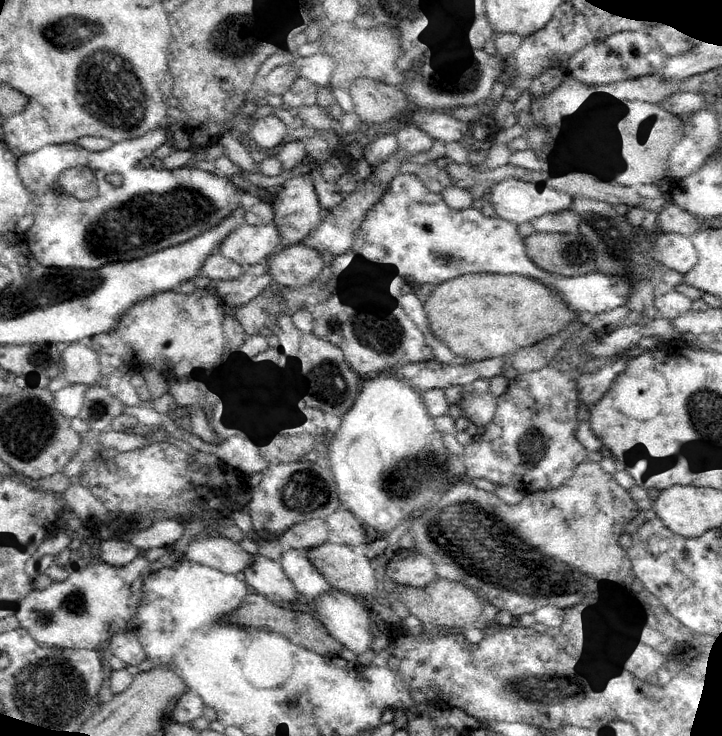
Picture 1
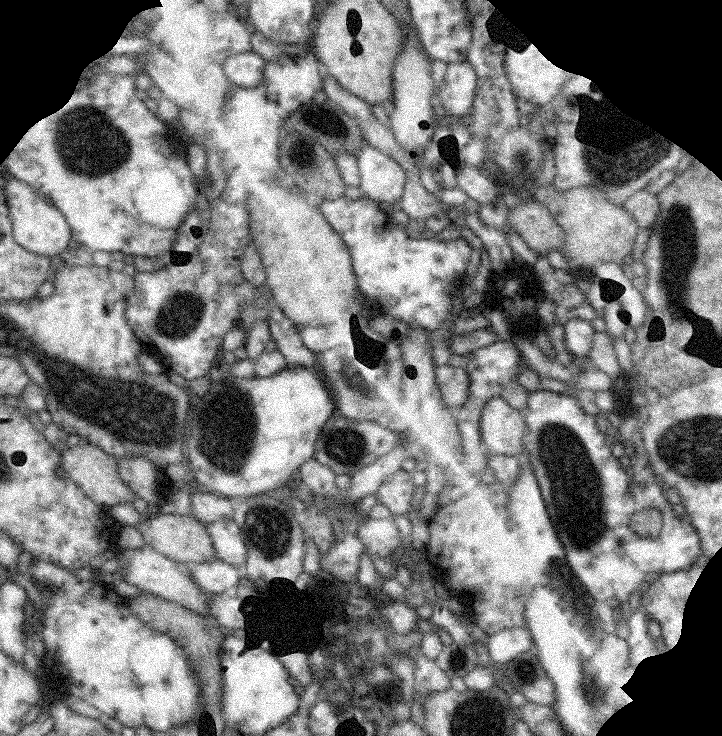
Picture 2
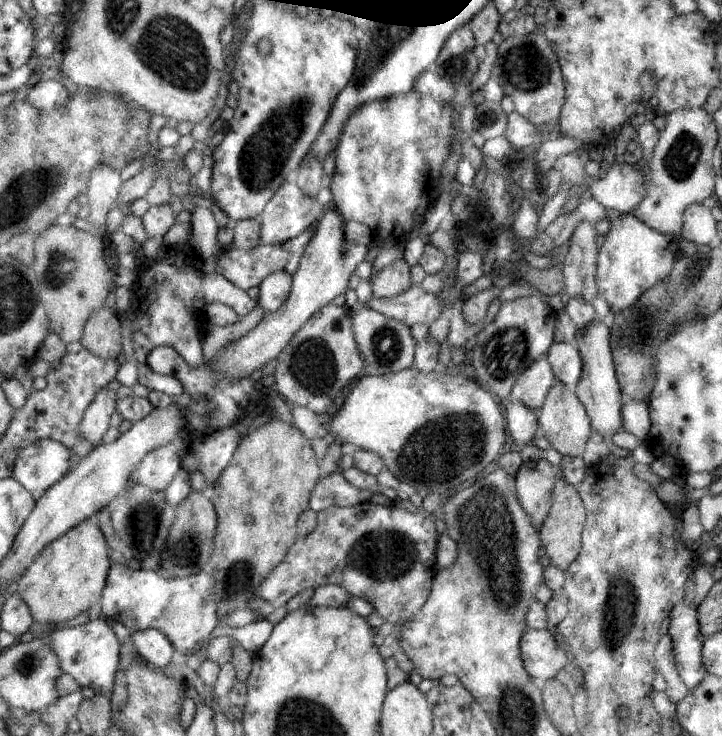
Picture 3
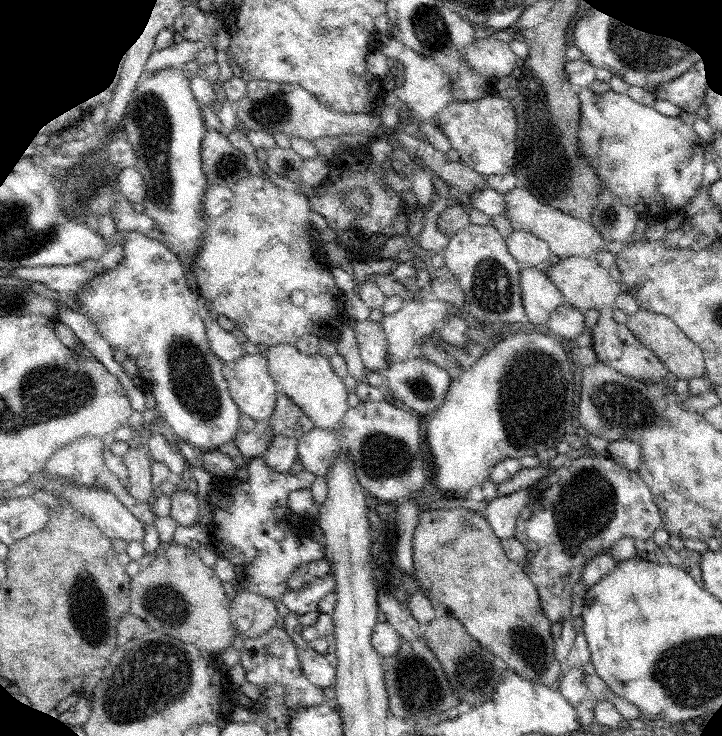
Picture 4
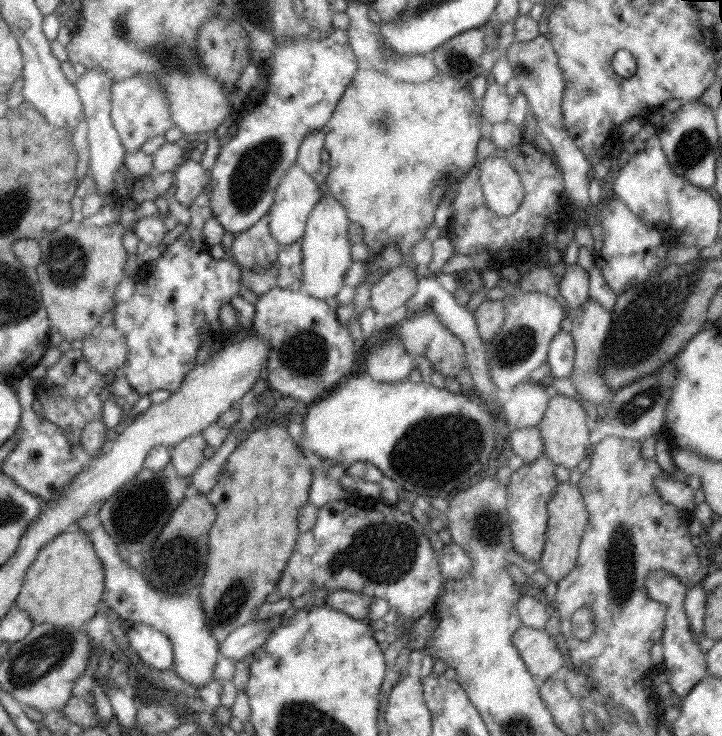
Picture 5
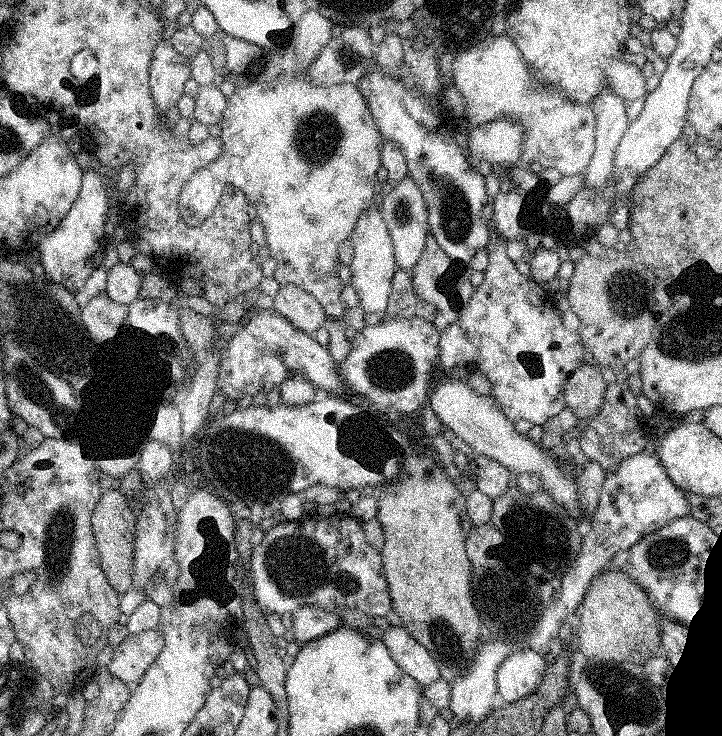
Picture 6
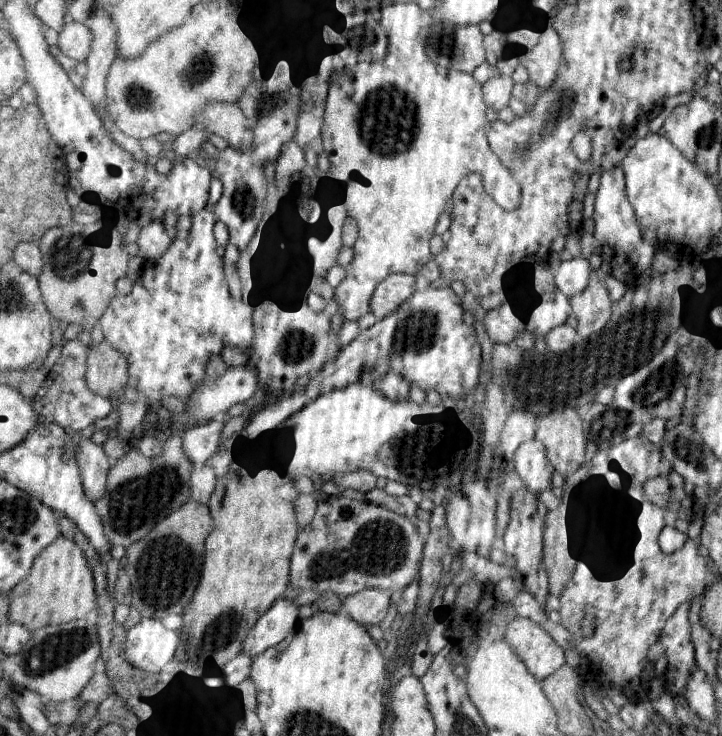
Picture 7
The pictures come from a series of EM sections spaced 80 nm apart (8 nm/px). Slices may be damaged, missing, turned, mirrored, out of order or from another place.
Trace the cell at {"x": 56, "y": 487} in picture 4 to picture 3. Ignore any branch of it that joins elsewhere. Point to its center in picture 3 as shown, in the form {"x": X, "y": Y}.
{"x": 106, "y": 185}

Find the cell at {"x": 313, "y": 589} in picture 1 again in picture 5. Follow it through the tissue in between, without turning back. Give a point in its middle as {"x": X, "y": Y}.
{"x": 560, "y": 359}

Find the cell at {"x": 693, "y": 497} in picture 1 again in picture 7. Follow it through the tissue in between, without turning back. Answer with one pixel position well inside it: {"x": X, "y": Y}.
{"x": 415, "y": 728}

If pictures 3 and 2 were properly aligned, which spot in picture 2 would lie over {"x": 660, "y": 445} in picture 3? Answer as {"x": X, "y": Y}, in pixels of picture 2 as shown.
{"x": 96, "y": 599}

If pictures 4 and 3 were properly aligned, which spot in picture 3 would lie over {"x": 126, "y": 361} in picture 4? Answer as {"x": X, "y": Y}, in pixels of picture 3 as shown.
{"x": 240, "y": 94}

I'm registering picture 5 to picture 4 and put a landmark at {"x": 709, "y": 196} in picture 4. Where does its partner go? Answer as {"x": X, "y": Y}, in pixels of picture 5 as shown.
{"x": 708, "y": 479}

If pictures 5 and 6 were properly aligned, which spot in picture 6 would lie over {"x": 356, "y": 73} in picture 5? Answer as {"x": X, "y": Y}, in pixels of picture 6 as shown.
{"x": 352, "y": 92}

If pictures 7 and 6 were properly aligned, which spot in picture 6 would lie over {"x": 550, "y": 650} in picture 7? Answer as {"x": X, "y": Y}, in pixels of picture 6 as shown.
{"x": 122, "y": 655}

